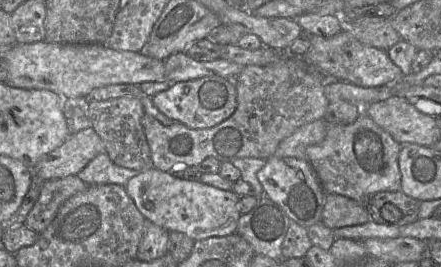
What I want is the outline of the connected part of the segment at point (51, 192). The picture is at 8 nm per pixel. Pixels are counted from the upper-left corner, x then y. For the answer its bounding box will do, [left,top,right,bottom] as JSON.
[24,175,89,234]

